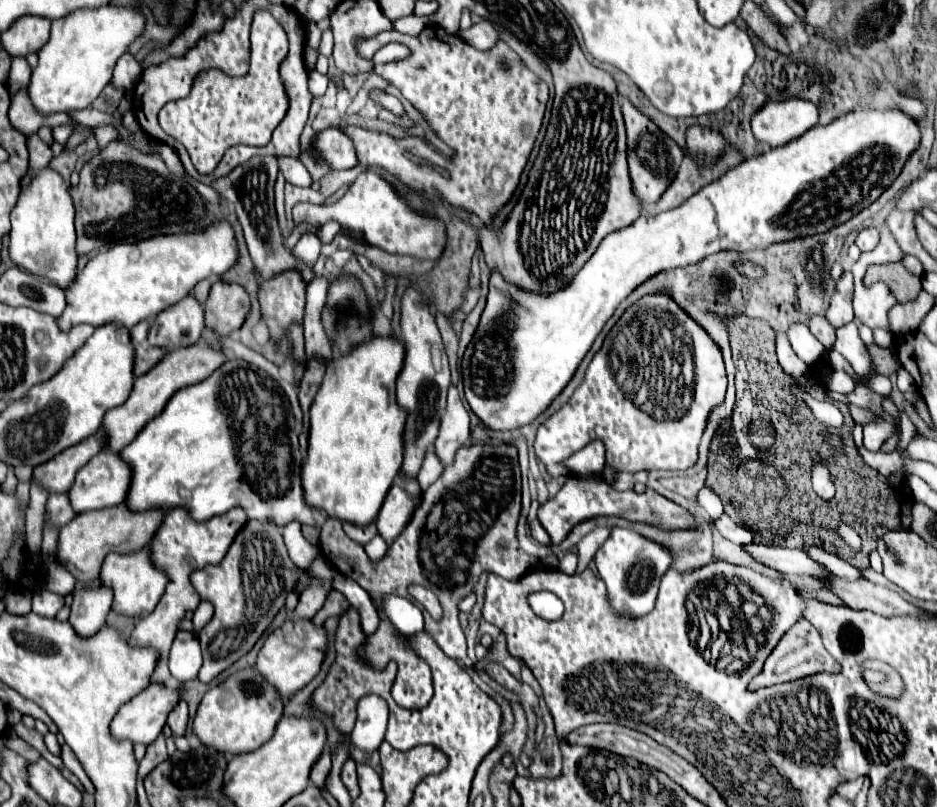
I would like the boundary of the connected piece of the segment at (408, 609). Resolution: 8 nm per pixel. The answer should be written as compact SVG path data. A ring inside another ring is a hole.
M386 598L386 604L384 604L384 612L386 616L390 618L390 622L404 634L412 636L412 634L418 634L422 632L424 628L424 616L422 616L422 610L412 604L410 600L404 600L404 598Z

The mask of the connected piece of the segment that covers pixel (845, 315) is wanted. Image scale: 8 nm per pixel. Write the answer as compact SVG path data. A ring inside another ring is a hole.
M844 270L842 278L836 282L836 290L830 298L830 306L826 310L826 320L838 328L838 326L846 326L848 322L854 320L854 312L852 312L852 294L854 294L854 282L852 282L852 274L850 270Z

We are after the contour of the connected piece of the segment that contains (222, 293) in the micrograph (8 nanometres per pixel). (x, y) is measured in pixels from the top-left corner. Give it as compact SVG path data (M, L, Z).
M214 282L204 308L204 324L208 330L228 336L238 330L250 312L250 296L238 284Z

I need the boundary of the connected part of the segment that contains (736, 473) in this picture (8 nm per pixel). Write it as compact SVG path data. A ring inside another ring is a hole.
M732 314L724 322L730 334L730 348L732 348L732 358L736 366L736 406L734 406L732 416L718 428L716 438L712 438L710 442L706 486L712 488L720 496L724 504L724 512L736 524L748 528L754 534L754 542L760 542L766 546L788 546L788 548L814 544L814 546L824 548L826 552L832 552L844 558L846 562L854 566L868 566L868 556L872 550L876 550L876 538L888 530L894 530L896 522L906 522L906 514L910 512L910 506L914 502L912 492L906 484L906 478L902 478L900 474L894 474L888 478L880 476L862 460L852 440L854 420L848 410L844 410L844 420L850 420L850 434L846 436L846 456L834 454L822 438L822 430L826 428L814 418L814 414L804 402L796 400L790 394L790 386L798 384L798 380L788 376L778 364L778 358L774 352L774 330L762 320L746 318L740 314ZM814 462L822 462L830 470L832 482L836 486L836 494L830 502L818 498L812 490L810 478L812 478ZM840 520L856 528L856 532L860 534L862 538L860 552L852 550L838 536Z

